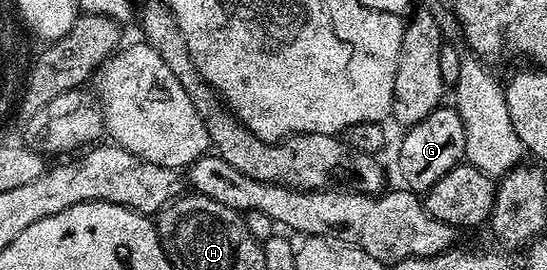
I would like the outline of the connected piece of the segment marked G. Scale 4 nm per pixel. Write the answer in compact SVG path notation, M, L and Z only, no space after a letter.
M454 107L434 110L422 123L411 126L405 133L408 134L400 141L400 173L404 176L403 184L417 195L423 195L433 189L450 170L465 160L466 127L462 127L462 119Z

